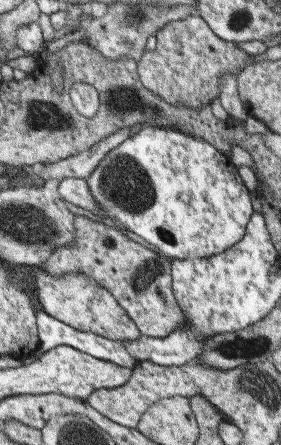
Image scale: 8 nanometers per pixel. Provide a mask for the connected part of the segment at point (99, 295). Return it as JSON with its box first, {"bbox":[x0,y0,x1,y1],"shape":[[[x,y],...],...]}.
{"bbox":[36,266,141,340],"shape":[[[43,266],[36,272],[37,302],[41,308],[57,320],[68,324],[74,329],[83,332],[93,332],[108,338],[109,340],[137,340],[141,335],[141,330],[133,321],[131,316],[127,316],[126,309],[115,300],[114,295],[98,281],[93,280],[86,274],[80,272],[70,272],[62,276],[54,276]]]}

